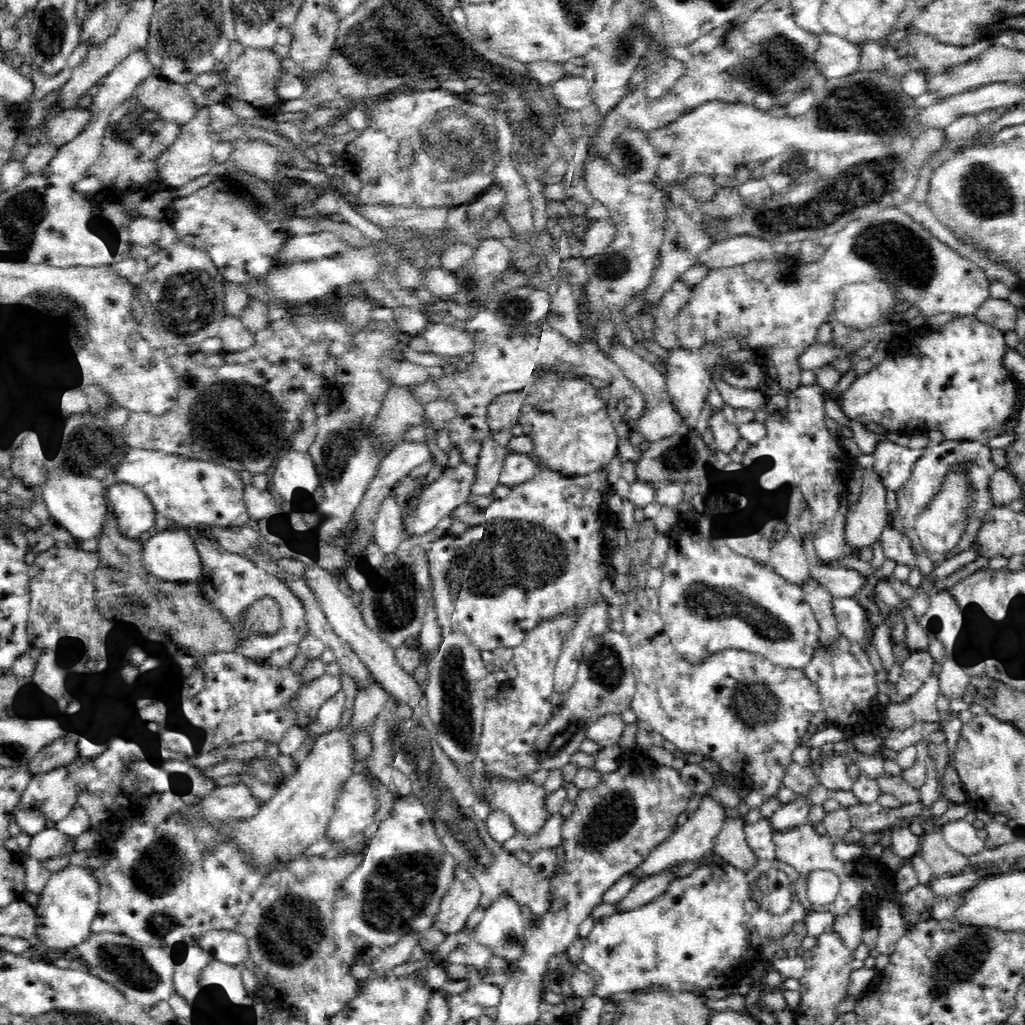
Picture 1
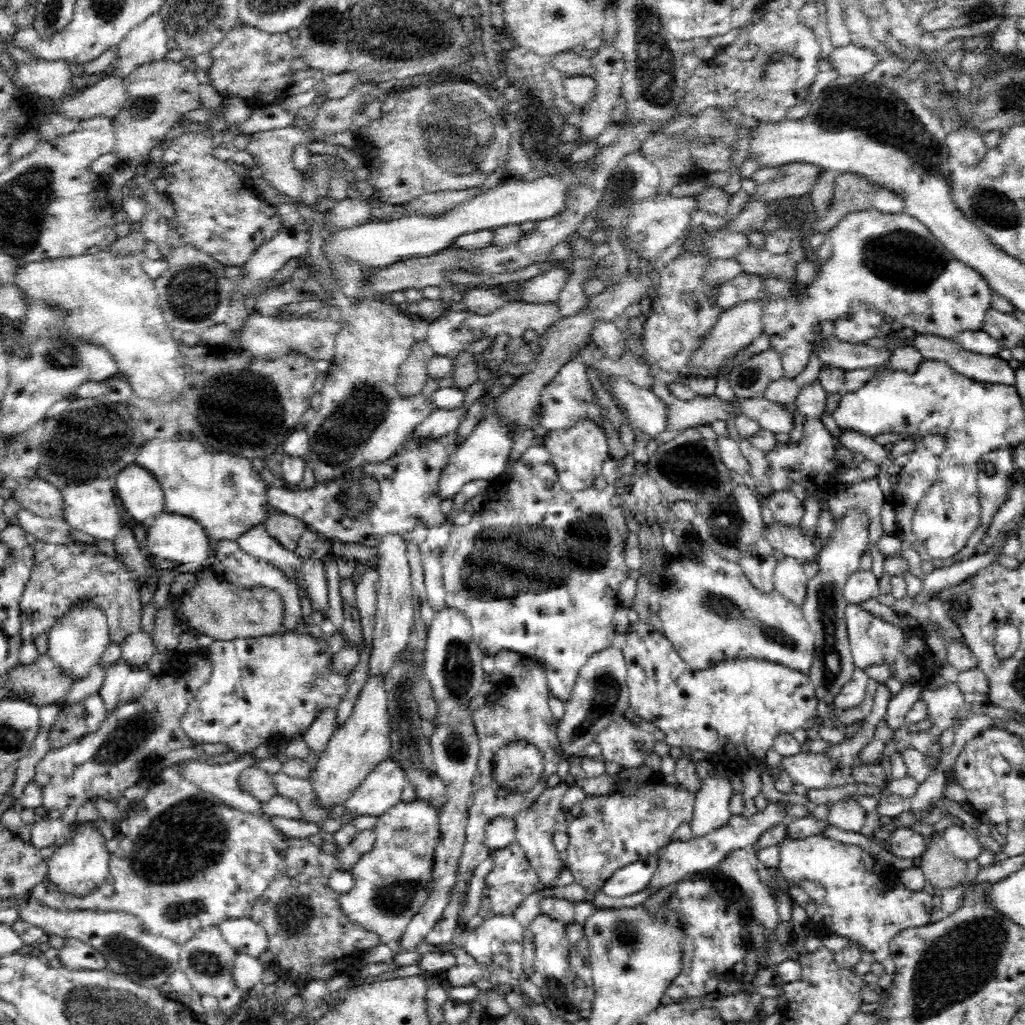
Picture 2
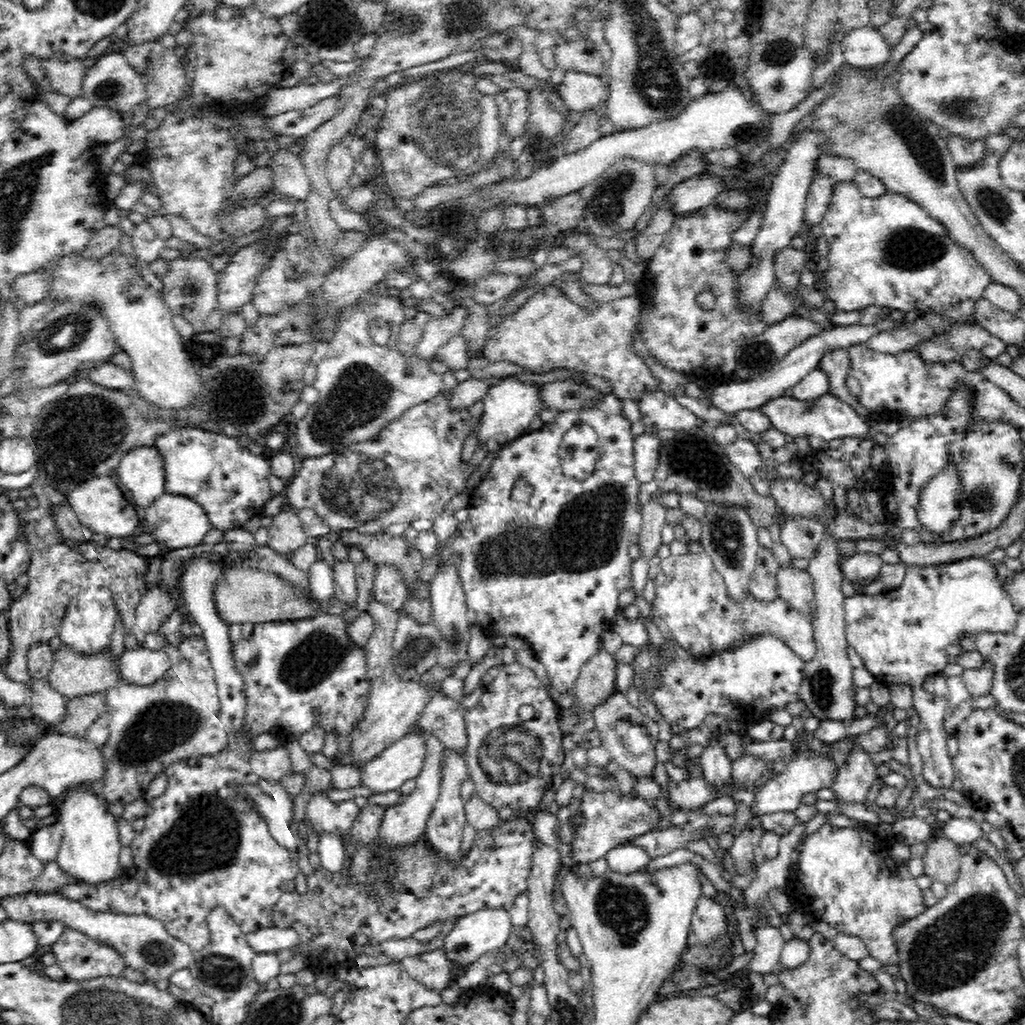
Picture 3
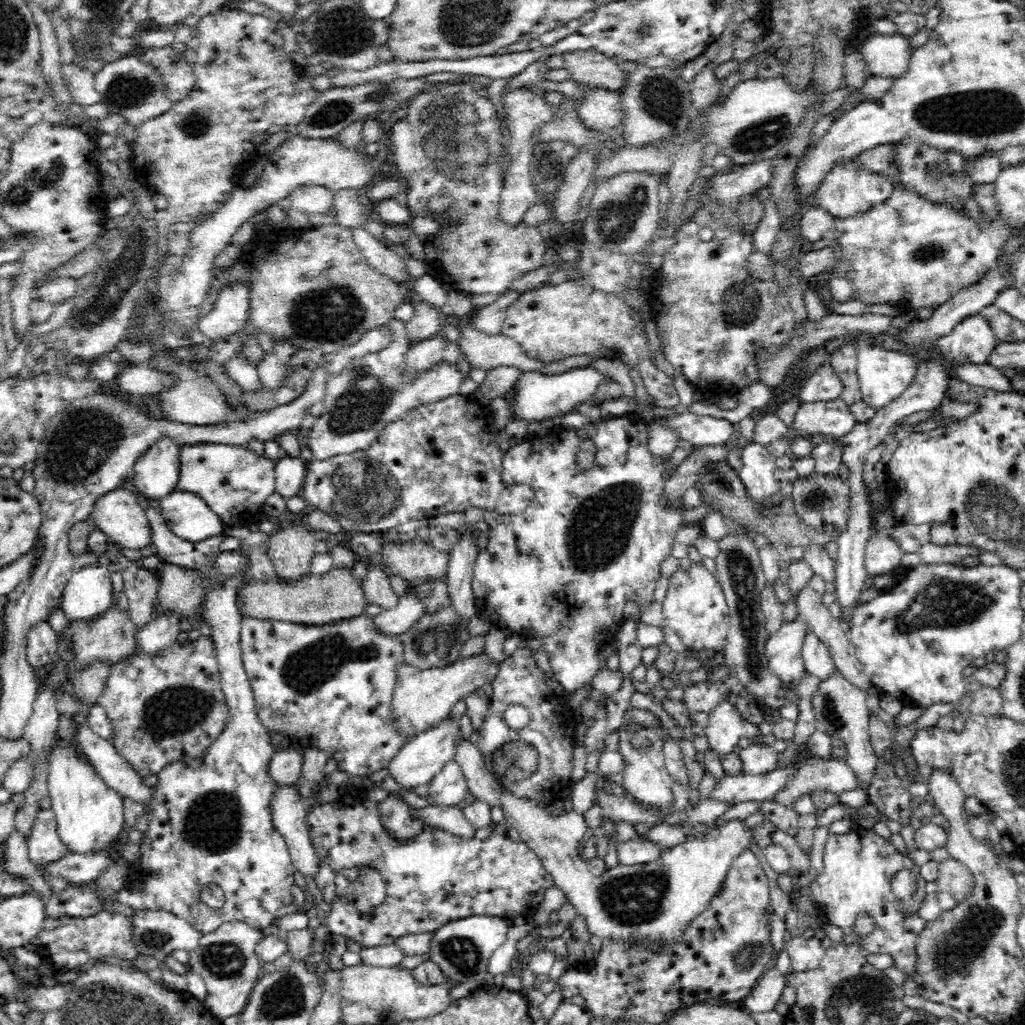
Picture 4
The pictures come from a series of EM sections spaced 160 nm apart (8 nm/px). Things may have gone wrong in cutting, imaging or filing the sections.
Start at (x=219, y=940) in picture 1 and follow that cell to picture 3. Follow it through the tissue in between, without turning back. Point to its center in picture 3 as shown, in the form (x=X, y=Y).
(x=271, y=939)

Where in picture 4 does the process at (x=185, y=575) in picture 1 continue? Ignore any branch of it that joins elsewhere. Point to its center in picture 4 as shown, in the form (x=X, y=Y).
(x=189, y=518)

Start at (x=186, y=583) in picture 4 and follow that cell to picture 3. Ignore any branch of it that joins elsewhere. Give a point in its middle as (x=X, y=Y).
(x=157, y=605)

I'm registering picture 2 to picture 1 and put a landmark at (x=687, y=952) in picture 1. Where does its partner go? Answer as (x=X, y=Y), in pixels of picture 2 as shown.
(x=684, y=961)

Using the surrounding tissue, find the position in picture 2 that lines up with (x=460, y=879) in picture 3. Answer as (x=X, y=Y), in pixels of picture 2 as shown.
(x=465, y=887)

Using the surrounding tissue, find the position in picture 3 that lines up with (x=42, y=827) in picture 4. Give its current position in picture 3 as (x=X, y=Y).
(x=47, y=835)

